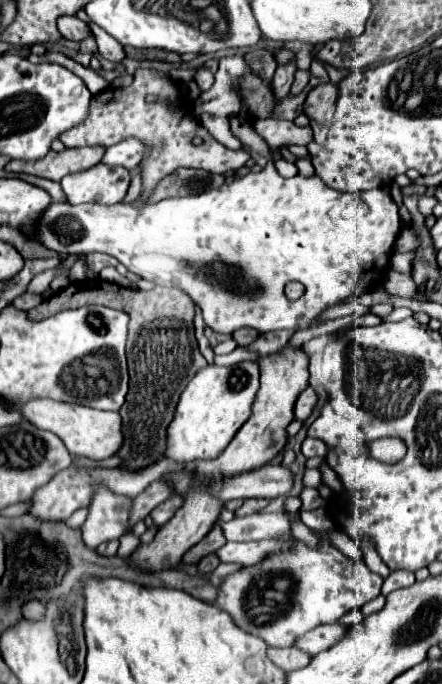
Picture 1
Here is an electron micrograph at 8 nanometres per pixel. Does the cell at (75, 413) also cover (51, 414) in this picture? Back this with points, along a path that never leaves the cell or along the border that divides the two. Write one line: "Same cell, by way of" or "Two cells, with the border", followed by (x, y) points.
Same cell, by way of (63, 413)

